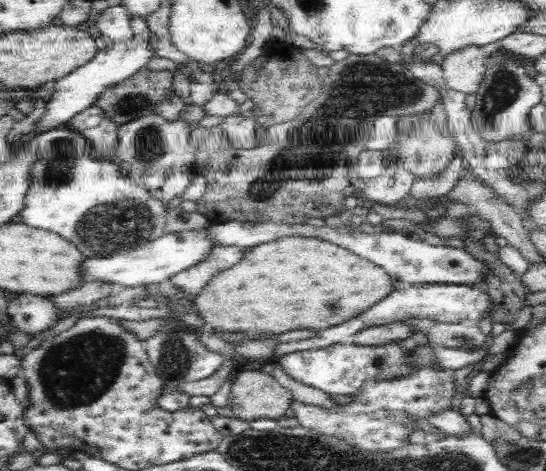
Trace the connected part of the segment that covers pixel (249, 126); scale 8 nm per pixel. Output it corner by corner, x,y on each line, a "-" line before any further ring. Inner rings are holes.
243,116
224,117
224,121
220,124
228,142
235,149
253,149
258,146
256,130
258,126
256,118
243,118

